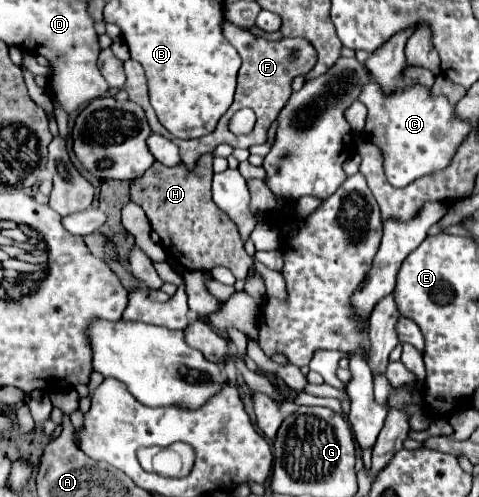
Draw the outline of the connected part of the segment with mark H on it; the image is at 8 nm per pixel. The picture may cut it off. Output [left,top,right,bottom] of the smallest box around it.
[130,153,254,279]

